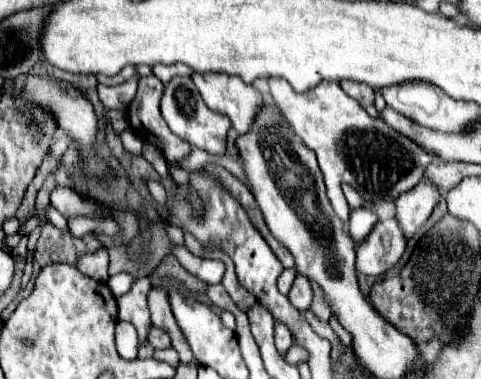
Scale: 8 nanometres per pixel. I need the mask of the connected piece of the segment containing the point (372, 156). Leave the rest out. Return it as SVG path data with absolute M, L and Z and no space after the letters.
M270 78L268 88L280 114L288 120L302 142L318 156L326 194L342 222L348 222L348 204L340 188L342 184L350 184L370 202L394 200L412 190L422 180L426 166L436 160L410 138L398 132L394 134L382 118L370 118L366 110L340 88L338 82L320 82L316 88L298 94L286 80Z

